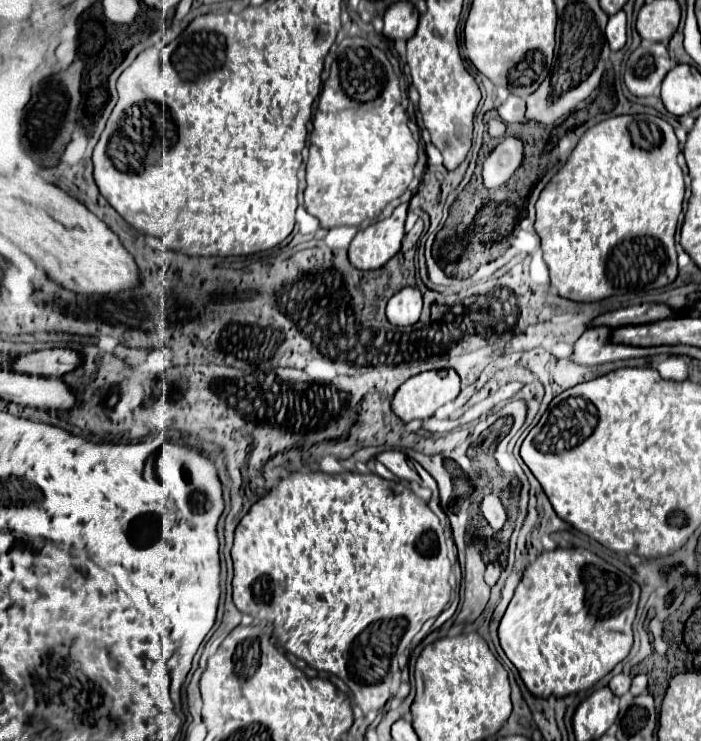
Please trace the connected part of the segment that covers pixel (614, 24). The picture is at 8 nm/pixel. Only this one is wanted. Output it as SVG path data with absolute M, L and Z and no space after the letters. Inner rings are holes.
M623 10L609 16L607 42L609 42L611 50L619 50L619 48L625 46L625 42L627 42L627 26L625 26L625 12Z

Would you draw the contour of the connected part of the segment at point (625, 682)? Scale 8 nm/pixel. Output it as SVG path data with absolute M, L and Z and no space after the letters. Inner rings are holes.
M615 674L609 682L609 688L613 690L613 694L617 696L623 696L625 692L629 692L629 686L631 686L631 678L625 676L625 674Z

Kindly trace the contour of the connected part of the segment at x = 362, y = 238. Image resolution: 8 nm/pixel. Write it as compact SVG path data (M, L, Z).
M399 204L389 218L379 220L355 234L349 246L349 262L357 270L381 268L399 252L405 232L395 232L395 216L407 216L407 204Z

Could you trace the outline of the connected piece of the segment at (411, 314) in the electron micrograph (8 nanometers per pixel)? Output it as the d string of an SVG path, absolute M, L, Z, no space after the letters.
M403 288L387 302L387 318L395 326L411 326L419 320L423 298L417 288Z

